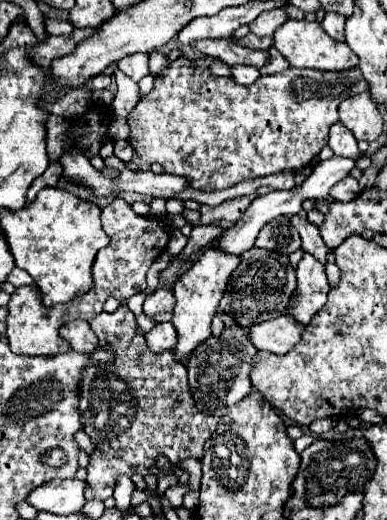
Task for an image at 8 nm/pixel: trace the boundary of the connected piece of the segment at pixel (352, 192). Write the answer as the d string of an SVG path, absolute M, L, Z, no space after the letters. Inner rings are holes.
M351 176L344 178L342 183L336 183L330 189L330 197L334 197L336 201L348 202L360 194L360 187L358 181Z

